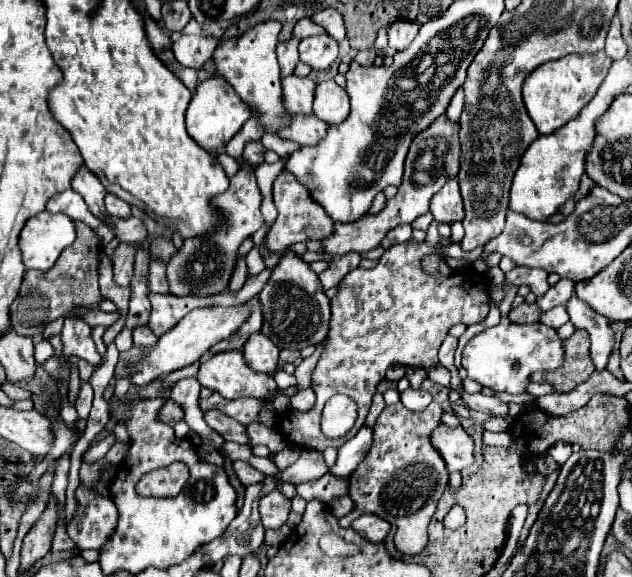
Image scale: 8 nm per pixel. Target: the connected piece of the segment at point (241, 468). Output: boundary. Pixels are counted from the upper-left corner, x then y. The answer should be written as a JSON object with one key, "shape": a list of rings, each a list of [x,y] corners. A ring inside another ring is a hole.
{"shape":[[[234,461],[234,471],[240,479],[242,485],[252,485],[252,483],[262,483],[264,481],[265,475],[246,463],[246,461]]]}

